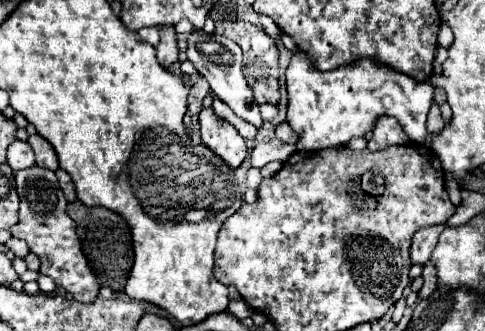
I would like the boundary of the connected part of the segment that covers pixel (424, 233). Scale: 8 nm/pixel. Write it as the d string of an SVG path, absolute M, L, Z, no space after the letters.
M438 224L438 226L420 228L414 234L414 238L412 238L412 250L410 250L412 264L426 264L430 260L430 254L434 250L434 246L438 244L438 236L440 236L440 232L444 228L446 228L446 224Z

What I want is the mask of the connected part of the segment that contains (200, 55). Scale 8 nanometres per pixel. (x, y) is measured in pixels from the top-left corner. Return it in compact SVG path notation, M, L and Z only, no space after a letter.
M194 30L188 38L186 54L188 54L188 60L198 68L198 72L210 82L210 90L214 92L216 98L220 98L224 104L228 104L230 110L236 116L240 116L242 120L254 124L256 128L262 128L264 120L260 116L260 106L256 106L252 88L248 88L248 82L242 74L242 50L240 50L240 46L236 46L236 42L232 42L224 36L216 36L216 34L210 36L204 30Z

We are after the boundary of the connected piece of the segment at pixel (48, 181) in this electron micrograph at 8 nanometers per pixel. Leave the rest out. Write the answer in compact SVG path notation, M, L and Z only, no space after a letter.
M26 168L16 172L16 190L20 196L20 222L12 228L12 236L26 240L30 250L40 258L42 266L40 272L50 276L58 286L64 286L68 294L74 296L74 300L82 304L92 304L98 296L100 282L92 268L88 266L88 260L82 254L76 228L66 214L66 198L60 192L56 174L46 168Z

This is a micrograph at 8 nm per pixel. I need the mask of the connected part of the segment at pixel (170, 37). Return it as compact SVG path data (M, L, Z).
M162 26L160 28L160 44L156 46L156 52L158 52L158 60L166 68L170 68L174 62L178 62L176 40L178 40L178 36L174 32L174 26Z

